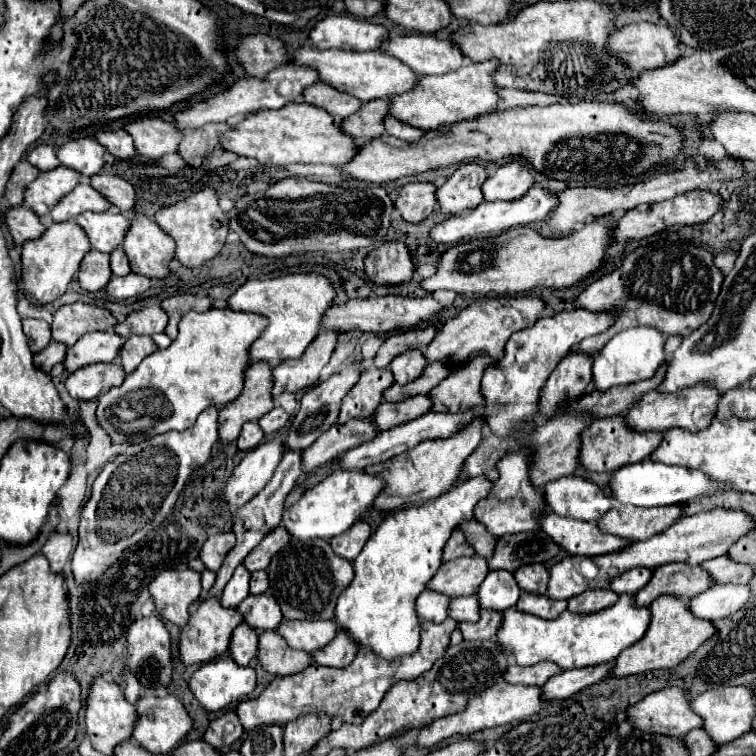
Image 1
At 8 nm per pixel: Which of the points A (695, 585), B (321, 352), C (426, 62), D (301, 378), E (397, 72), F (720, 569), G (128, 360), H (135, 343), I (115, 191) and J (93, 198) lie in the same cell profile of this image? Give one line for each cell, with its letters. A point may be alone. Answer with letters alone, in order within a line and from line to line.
A
B D
C
E
F
G H
I
J

